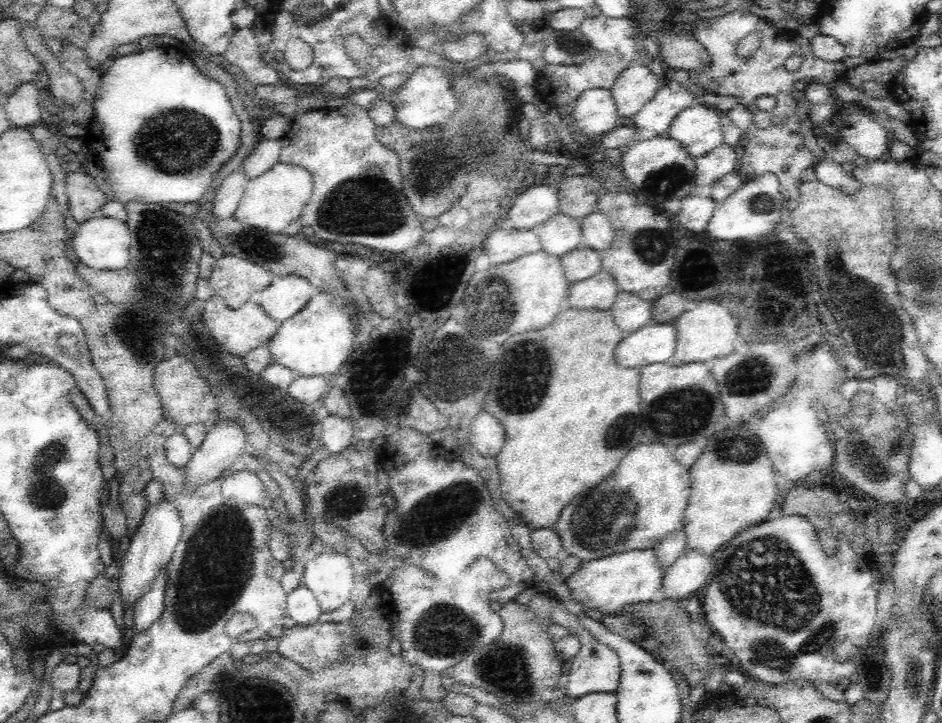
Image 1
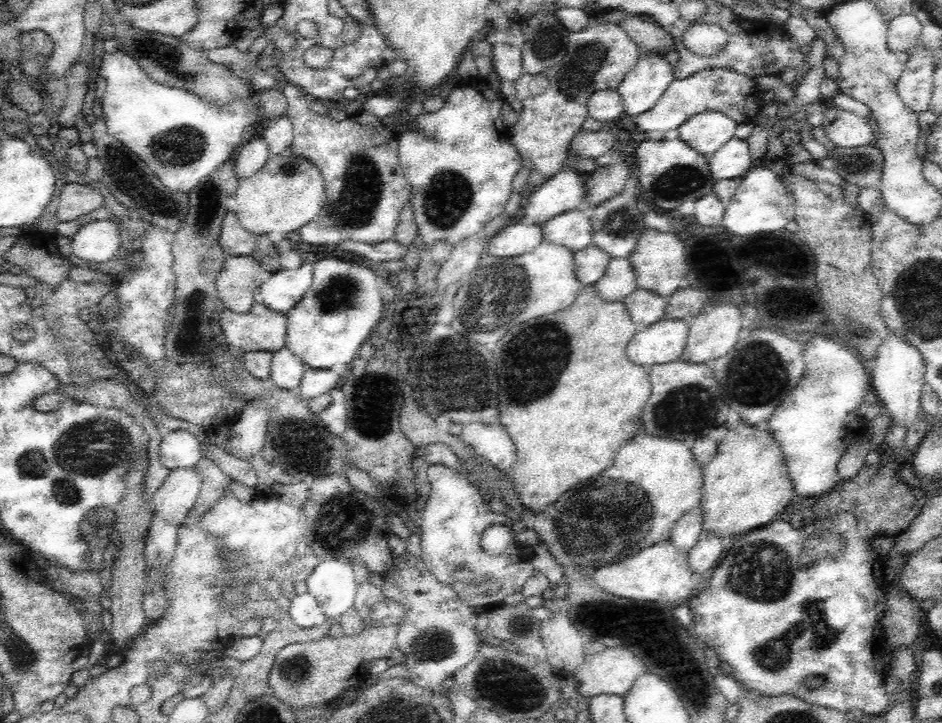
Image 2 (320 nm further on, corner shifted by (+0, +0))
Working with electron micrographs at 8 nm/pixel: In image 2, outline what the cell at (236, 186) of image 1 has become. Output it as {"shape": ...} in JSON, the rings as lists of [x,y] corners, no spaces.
{"shape":[[[254,136],[253,139],[246,141],[240,149],[236,151],[234,172],[238,180],[250,178],[264,166],[270,158],[268,143],[262,136]]]}

